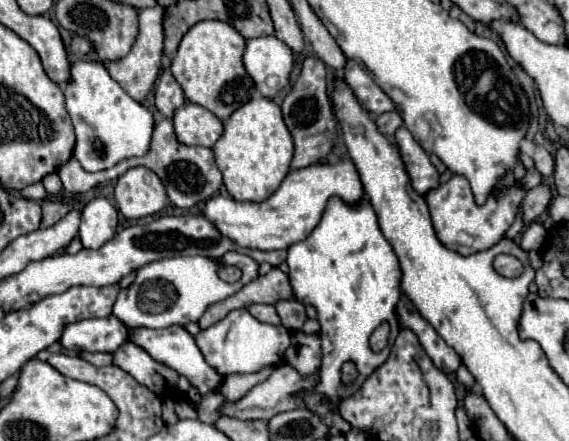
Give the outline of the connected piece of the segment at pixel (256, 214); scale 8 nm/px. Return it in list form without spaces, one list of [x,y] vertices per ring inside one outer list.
[[[349,157],[289,171],[279,189],[263,203],[241,203],[231,197],[215,195],[207,201],[203,213],[209,221],[213,221],[213,225],[217,225],[217,229],[221,229],[221,233],[233,237],[233,241],[241,247],[275,251],[289,249],[291,245],[307,239],[321,221],[329,197],[339,197],[343,203],[353,207],[365,197],[359,173]]]

